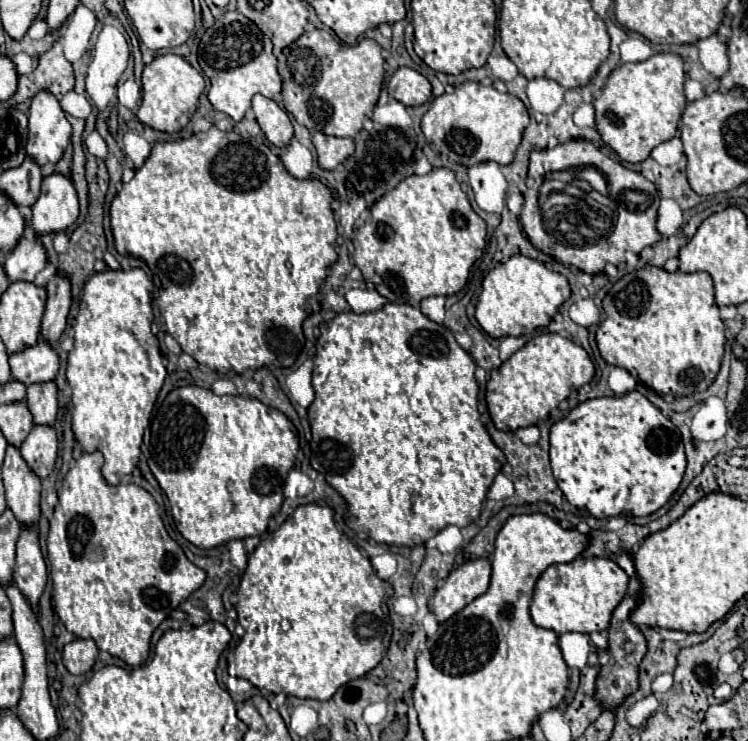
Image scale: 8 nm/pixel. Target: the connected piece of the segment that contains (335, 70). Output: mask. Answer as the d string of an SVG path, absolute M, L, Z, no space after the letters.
M314 29L298 37L278 55L278 73L282 77L284 107L300 125L304 125L310 133L320 131L324 135L334 137L354 137L364 127L364 121L372 117L372 109L382 89L384 81L382 47L372 39L362 39L356 45L346 45L328 31Z

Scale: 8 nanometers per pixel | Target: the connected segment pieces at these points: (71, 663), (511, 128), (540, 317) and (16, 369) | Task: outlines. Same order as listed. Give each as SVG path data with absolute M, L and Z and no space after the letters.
M74 639L68 643L62 651L62 661L64 667L72 675L84 675L92 669L94 661L98 657L98 647L92 639Z
M466 81L462 85L458 85L454 89L454 93L444 93L440 97L436 97L430 105L430 109L426 111L426 115L422 117L422 131L426 135L426 141L442 155L446 155L448 159L462 163L464 167L472 167L476 163L484 163L484 161L496 161L500 165L508 165L512 163L516 149L522 141L522 133L528 127L528 109L524 107L524 103L510 95L510 93L498 93L494 87L484 87L482 83L476 81Z
M514 255L506 263L490 269L484 277L482 293L476 303L476 321L492 339L528 335L546 327L568 297L570 287L564 275L546 269L545 264L536 259Z
M40 335L36 345L24 347L10 355L12 377L24 385L36 381L50 381L58 373L58 353L56 349Z

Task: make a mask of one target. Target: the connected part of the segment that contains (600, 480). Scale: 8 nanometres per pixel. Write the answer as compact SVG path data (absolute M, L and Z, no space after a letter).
M642 393L588 399L550 429L550 461L558 487L578 509L628 509L628 517L658 511L678 489L686 455L680 431Z

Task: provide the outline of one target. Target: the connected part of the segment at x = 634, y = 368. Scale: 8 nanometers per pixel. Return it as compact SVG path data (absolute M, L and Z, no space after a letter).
M654 265L618 279L602 301L606 319L596 331L602 359L626 369L660 395L692 395L706 391L722 363L724 331L718 305L714 303L712 277L698 273L668 273Z

